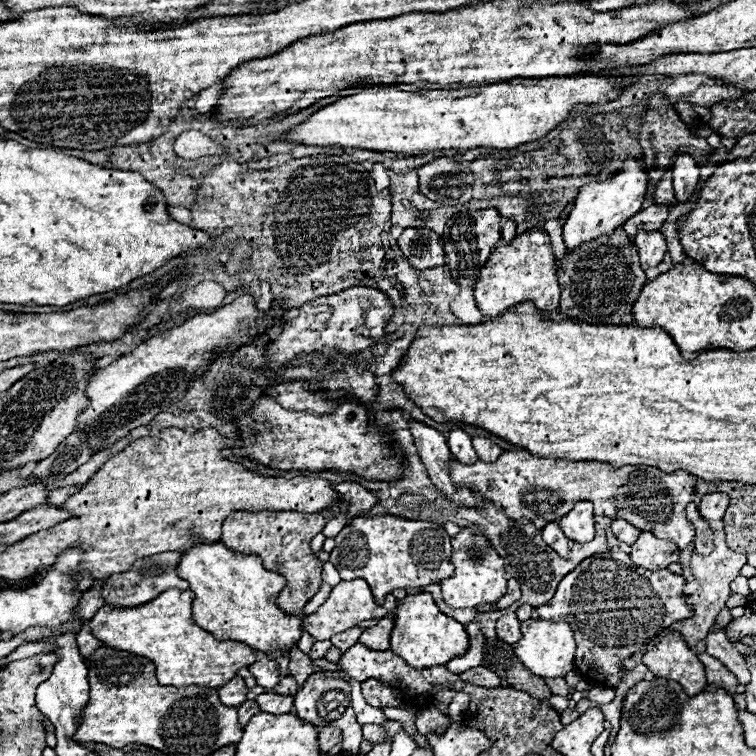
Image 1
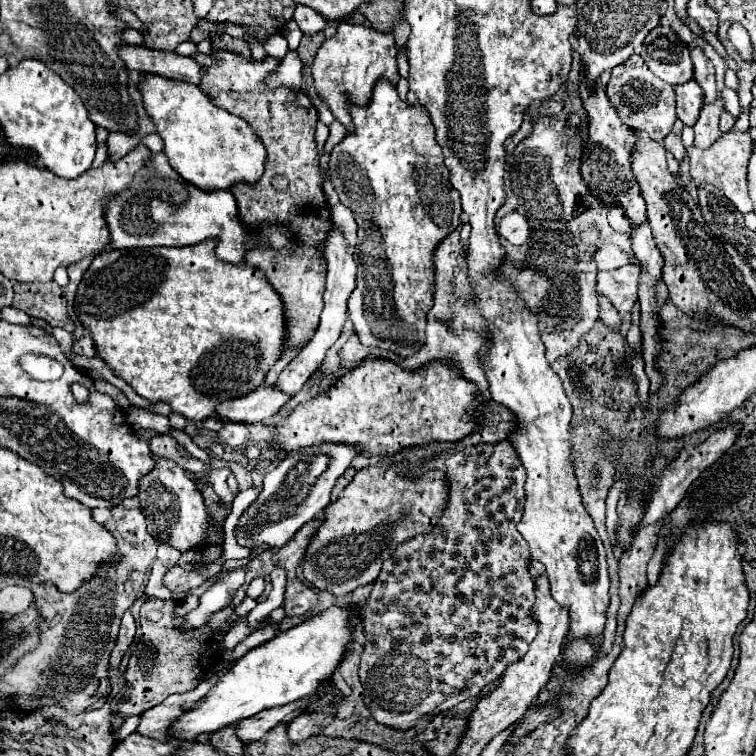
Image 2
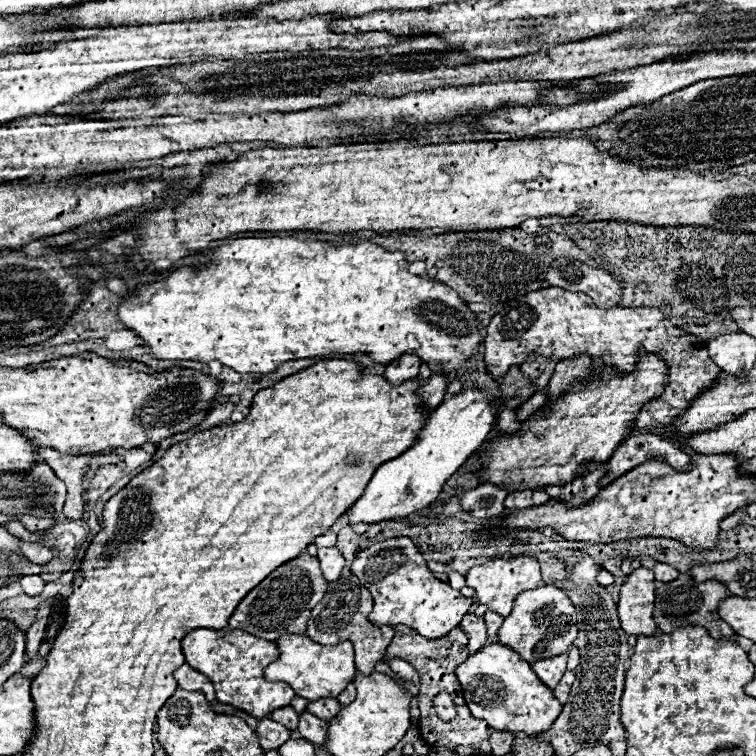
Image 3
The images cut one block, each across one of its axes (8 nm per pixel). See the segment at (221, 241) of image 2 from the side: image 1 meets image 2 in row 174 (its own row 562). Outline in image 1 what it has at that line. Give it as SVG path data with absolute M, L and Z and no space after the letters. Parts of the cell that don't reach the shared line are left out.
M180 550L146 556L142 560L136 560L134 566L128 572L110 576L106 580L106 584L102 586L102 590L100 590L100 596L104 598L104 604L114 606L114 608L136 608L140 604L148 604L150 600L154 600L156 596L160 596L160 592L164 592L164 590L170 590L170 588L188 590L188 582L182 580L176 574L176 568L180 564L180 556L182 556Z

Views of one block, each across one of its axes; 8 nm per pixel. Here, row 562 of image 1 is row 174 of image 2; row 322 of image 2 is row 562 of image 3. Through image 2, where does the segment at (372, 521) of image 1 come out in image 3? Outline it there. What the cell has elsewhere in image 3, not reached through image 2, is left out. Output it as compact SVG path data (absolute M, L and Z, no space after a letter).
M408 538L384 540L358 552L352 562L352 574L360 578L374 598L374 610L368 614L368 620L376 626L404 624L420 636L434 640L456 628L472 606L472 598L462 596L450 584L432 576L426 560Z

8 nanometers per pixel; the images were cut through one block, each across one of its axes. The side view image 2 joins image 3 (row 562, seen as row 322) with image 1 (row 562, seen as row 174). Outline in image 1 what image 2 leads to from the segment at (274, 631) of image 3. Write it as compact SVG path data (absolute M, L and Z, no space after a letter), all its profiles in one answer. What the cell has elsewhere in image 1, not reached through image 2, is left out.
M234 512L224 520L222 526L222 542L232 550L240 554L256 554L262 558L264 568L282 574L288 584L284 588L284 594L278 596L278 606L292 616L304 618L304 606L308 600L318 592L322 584L322 566L324 562L318 560L312 554L310 542L316 534L322 532L326 526L326 520L322 514L302 514L302 512Z

